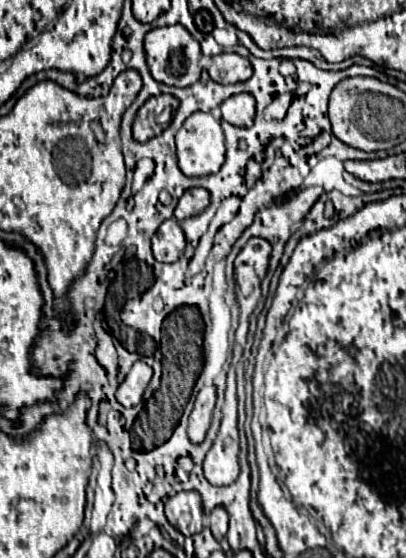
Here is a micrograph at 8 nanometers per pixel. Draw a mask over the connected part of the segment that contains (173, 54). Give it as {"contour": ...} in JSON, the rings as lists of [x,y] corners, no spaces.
{"contour":[[[170,25],[170,27],[152,29],[144,39],[144,49],[146,49],[146,63],[156,81],[164,85],[174,85],[174,87],[188,87],[200,79],[200,71],[202,71],[200,45],[186,31],[186,27]]]}

